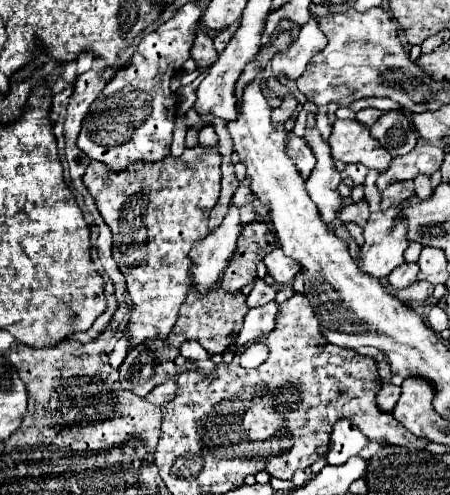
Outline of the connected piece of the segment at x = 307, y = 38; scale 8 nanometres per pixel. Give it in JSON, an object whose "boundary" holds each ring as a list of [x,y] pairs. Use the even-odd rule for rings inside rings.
{"boundary":[[[309,20],[305,26],[301,26],[299,38],[289,46],[289,50],[281,52],[279,56],[275,56],[271,60],[271,68],[273,68],[273,76],[279,78],[287,78],[287,80],[297,80],[309,60],[319,54],[323,50],[323,46],[327,46],[327,38],[323,36],[323,32],[319,30],[317,20]]]}

